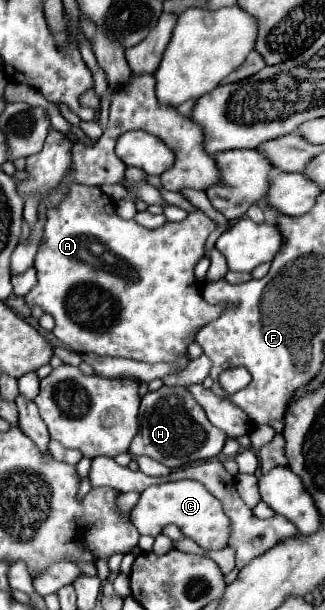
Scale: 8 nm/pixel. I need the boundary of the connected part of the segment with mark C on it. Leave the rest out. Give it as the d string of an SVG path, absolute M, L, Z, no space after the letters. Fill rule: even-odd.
M178 480L150 486L140 494L138 504L130 512L130 520L140 534L148 536L158 536L166 524L176 524L184 536L192 538L206 550L224 548L230 534L230 520L222 512L222 504L218 504L218 500L212 494L208 494L208 490L196 480Z

